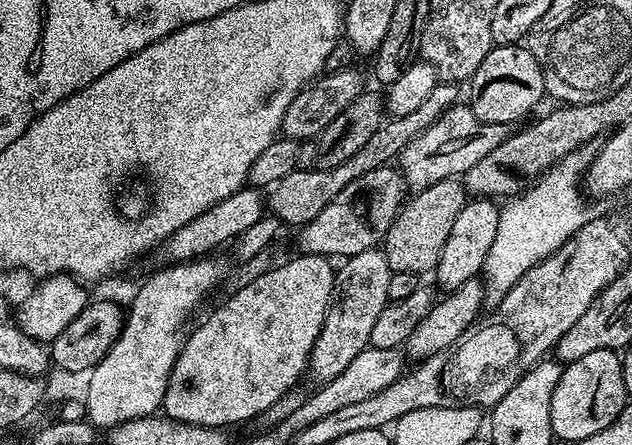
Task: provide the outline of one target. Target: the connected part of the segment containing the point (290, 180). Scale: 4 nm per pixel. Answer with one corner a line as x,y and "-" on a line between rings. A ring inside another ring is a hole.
452,81
437,82
430,97
426,97
426,101
422,101
422,105
418,105
418,109
414,109
414,113
392,117
381,123
379,129
374,133
374,137
370,137
370,141
366,141
366,145
362,145
362,149
358,149
358,153
354,153
354,157
342,161
342,165
320,167
310,171
297,169
291,171
286,177
282,177
282,181
278,181
275,187
271,188
266,199
271,214
278,216
281,224
284,225
288,225
288,223
303,225
314,217
318,217
318,213
322,213
322,209
326,209
326,205
330,205
330,201
334,201
334,197
338,197
338,193
342,193
342,189
346,189
346,185
350,185
350,181
362,177
362,173
370,173
370,169
378,169
391,164
410,140
417,139
426,128
434,125
434,121
438,121
442,112
457,102
456,87
457,84

